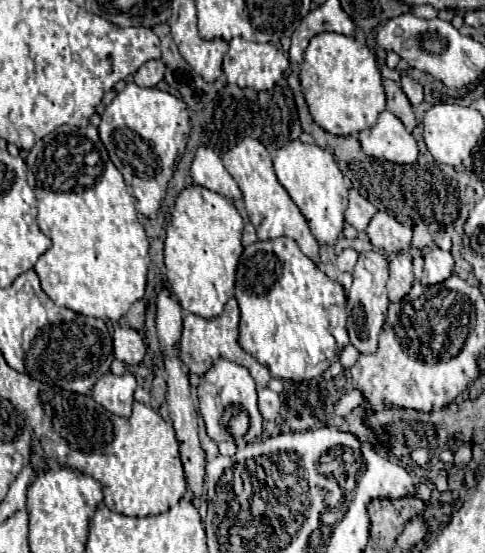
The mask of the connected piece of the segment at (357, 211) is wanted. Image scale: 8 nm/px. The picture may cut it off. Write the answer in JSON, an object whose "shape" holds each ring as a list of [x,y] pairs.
{"shape":[[[355,188],[349,190],[349,206],[345,210],[345,222],[349,222],[353,228],[357,228],[359,232],[365,230],[365,226],[369,224],[371,216],[377,212],[377,208],[365,200]]]}

